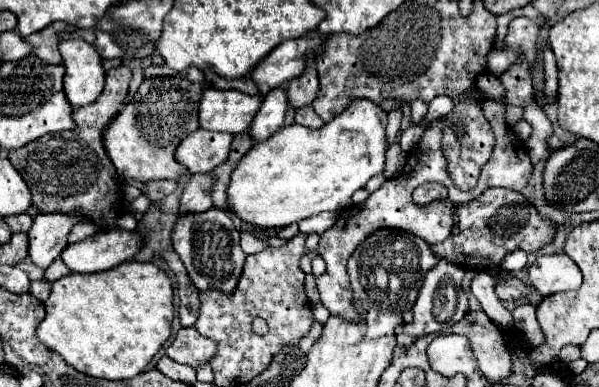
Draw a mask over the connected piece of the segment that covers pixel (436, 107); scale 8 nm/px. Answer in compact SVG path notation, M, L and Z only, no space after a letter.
M435 97L435 99L429 103L429 111L427 111L427 115L425 115L425 129L431 127L431 121L433 121L433 119L449 115L451 107L453 107L451 97Z

